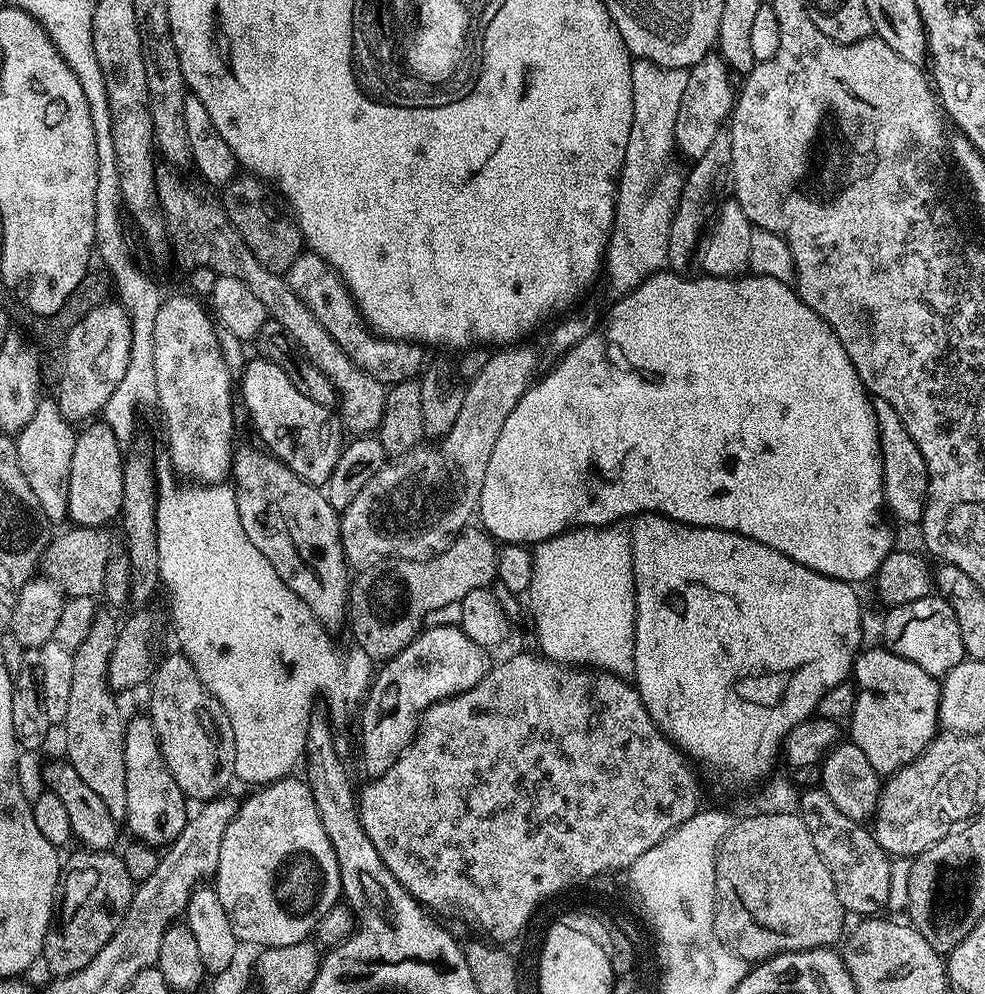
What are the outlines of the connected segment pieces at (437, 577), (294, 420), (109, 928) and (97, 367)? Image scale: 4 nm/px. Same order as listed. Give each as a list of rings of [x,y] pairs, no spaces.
[[[469,526],[453,540],[452,545],[437,556],[427,560],[393,560],[373,563],[355,574],[348,590],[348,606],[346,609],[347,627],[352,627],[355,647],[361,648],[374,662],[393,660],[396,655],[410,646],[415,636],[419,636],[425,627],[426,619],[434,610],[442,606],[450,606],[450,602],[461,602],[469,599],[479,588],[496,580],[497,545],[487,531],[479,527]]]
[[[249,359],[244,365],[238,380],[238,396],[244,399],[245,410],[255,430],[264,439],[263,447],[306,483],[323,486],[338,462],[342,447],[341,429],[333,413],[306,398],[306,394],[301,394],[294,382],[290,382],[290,378],[274,366],[274,362],[255,359]]]
[[[79,850],[67,857],[66,871],[62,876],[62,887],[58,892],[58,911],[44,939],[42,964],[53,973],[53,977],[69,976],[94,958],[106,942],[118,930],[122,918],[132,901],[134,881],[126,874],[123,855],[115,851],[94,852]]]
[[[105,302],[90,310],[70,330],[64,343],[64,373],[60,376],[58,385],[58,403],[62,414],[67,420],[79,422],[87,421],[103,409],[122,382],[128,369],[130,346],[132,345],[132,321],[128,319],[127,311],[119,302]]]

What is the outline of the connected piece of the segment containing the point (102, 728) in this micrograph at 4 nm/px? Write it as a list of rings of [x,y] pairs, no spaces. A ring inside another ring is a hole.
[[[112,610],[97,611],[94,622],[90,626],[90,634],[86,634],[86,642],[78,646],[73,652],[74,679],[70,686],[70,703],[66,706],[66,718],[62,725],[64,731],[64,752],[67,763],[78,770],[78,778],[106,802],[106,810],[110,812],[117,822],[124,820],[126,814],[126,754],[124,753],[124,725],[125,717],[120,717],[120,708],[116,705],[114,690],[108,684],[108,663],[110,654],[114,650],[116,633],[118,631],[117,613]]]

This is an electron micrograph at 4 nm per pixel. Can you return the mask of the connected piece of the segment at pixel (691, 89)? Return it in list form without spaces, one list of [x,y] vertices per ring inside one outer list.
[[[708,53],[702,62],[696,63],[687,73],[682,102],[679,103],[678,114],[675,116],[675,142],[679,153],[681,151],[690,160],[697,160],[706,154],[710,143],[722,130],[722,122],[729,119],[735,107],[736,90],[734,84],[732,88],[732,74],[728,65],[717,53]]]

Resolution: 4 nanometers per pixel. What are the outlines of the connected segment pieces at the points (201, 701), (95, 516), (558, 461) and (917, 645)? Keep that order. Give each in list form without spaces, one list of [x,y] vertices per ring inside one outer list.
[[[175,651],[155,665],[146,715],[152,719],[162,758],[174,782],[178,782],[189,801],[207,802],[225,795],[229,791],[228,783],[233,783],[236,774],[234,730],[222,702],[206,690],[190,658],[183,651]]]
[[[97,422],[97,424],[89,423],[87,426],[89,428],[81,427],[76,434],[76,441],[74,442],[74,458],[72,459],[72,469],[70,470],[70,478],[68,479],[68,520],[71,521],[73,525],[79,526],[81,528],[103,528],[105,526],[111,525],[111,520],[114,521],[120,515],[120,507],[122,506],[123,498],[123,472],[125,464],[125,453],[120,453],[120,448],[122,448],[121,441],[116,439],[114,430],[110,430],[110,426],[103,422]]]
[[[665,270],[646,278],[633,292],[619,297],[586,338],[559,357],[556,365],[529,387],[518,406],[510,410],[510,418],[502,422],[502,434],[494,442],[480,491],[479,523],[497,541],[535,546],[577,525],[602,528],[645,512],[656,512],[696,528],[721,528],[749,536],[818,574],[845,580],[853,586],[859,585],[859,580],[871,581],[894,544],[892,532],[884,521],[886,505],[876,416],[872,413],[870,393],[854,370],[842,342],[838,342],[831,326],[800,300],[791,283],[755,274],[739,278],[707,274],[697,277],[695,280],[692,274]]]
[[[929,594],[918,598],[918,602],[906,602],[897,608],[888,608],[886,614],[883,647],[914,662],[914,666],[922,666],[926,674],[943,678],[966,658],[962,633],[958,630],[958,618],[943,596]]]

